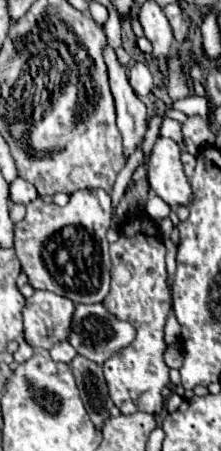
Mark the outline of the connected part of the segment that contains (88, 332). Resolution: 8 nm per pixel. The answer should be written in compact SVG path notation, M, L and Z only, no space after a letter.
M94 303L94 305L76 305L76 311L74 311L74 317L72 317L72 323L70 323L68 343L82 357L102 365L114 353L118 353L126 345L130 345L134 341L134 337L136 337L134 325L130 325L128 321L118 321L118 317L114 317L102 303Z

